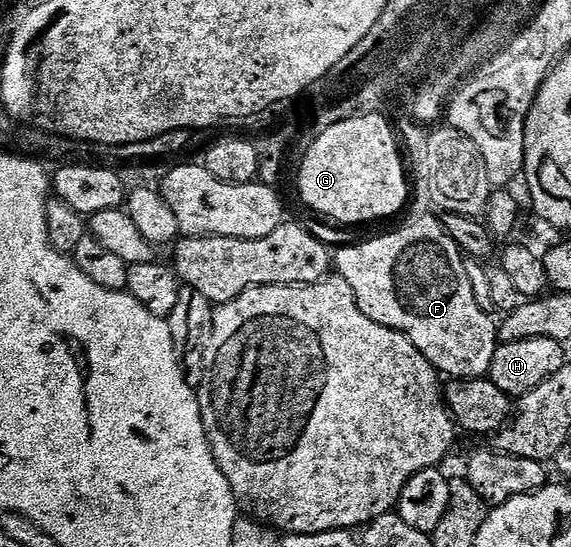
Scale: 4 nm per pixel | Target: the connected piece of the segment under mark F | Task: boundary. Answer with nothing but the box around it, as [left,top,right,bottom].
[334,213,498,380]

